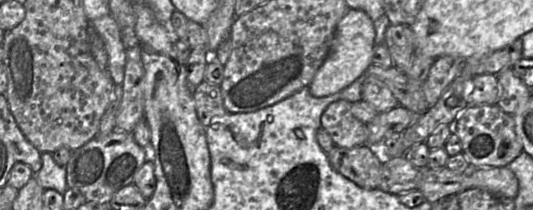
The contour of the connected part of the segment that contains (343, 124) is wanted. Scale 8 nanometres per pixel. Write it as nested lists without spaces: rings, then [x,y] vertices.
[[[338,100],[328,105],[320,122],[335,146],[353,148],[365,145],[368,141],[367,124],[352,114],[351,103],[346,100]]]

